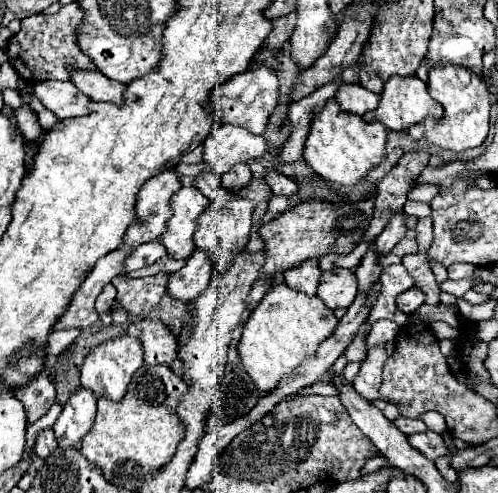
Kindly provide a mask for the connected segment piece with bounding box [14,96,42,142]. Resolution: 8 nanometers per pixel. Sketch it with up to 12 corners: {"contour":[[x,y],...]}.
{"contour":[[26,104],[14,112],[18,120],[16,128],[28,142],[38,140],[42,128],[38,118],[28,110]]}

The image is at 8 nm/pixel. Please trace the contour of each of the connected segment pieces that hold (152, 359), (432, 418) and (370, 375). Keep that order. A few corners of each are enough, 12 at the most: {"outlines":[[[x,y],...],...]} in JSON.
{"outlines":[[[136,320],[126,332],[142,342],[146,364],[170,366],[178,342],[164,322]],[[436,411],[422,414],[428,429],[440,435],[447,432],[444,417]],[[386,344],[370,346],[354,378],[354,388],[366,400],[380,396],[380,374]]]}

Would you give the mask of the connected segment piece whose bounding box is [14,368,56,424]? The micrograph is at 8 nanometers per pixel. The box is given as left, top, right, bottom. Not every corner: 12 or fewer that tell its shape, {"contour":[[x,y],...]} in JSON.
{"contour":[[50,368],[14,394],[26,408],[28,424],[56,402]]}

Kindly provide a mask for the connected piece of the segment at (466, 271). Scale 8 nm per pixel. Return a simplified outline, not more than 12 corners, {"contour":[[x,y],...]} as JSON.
{"contour":[[454,263],[448,268],[450,280],[469,278],[476,266]]}

